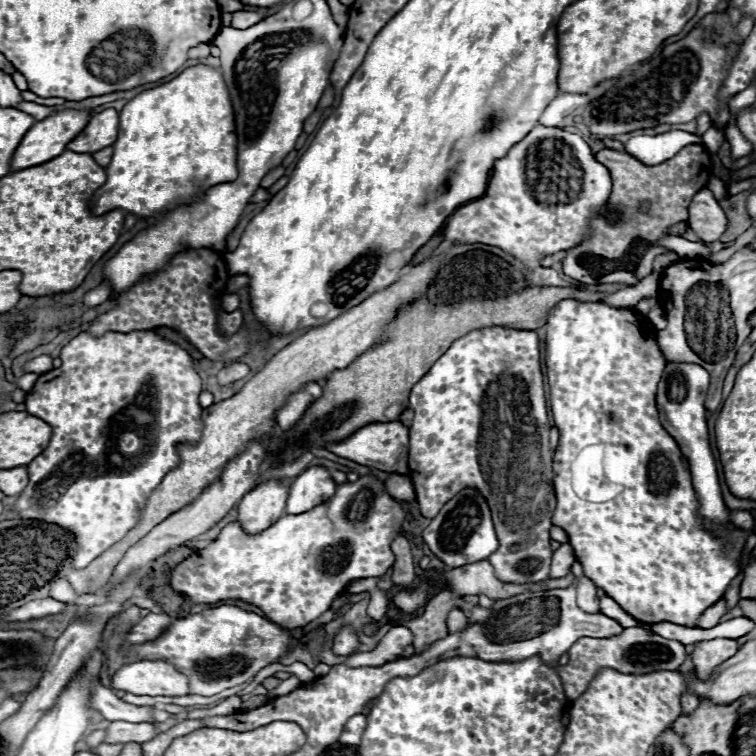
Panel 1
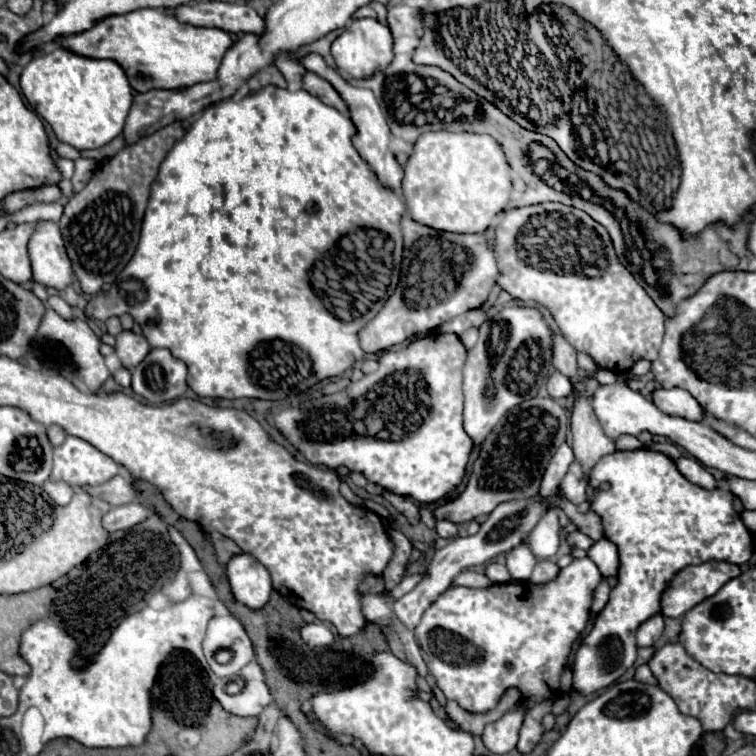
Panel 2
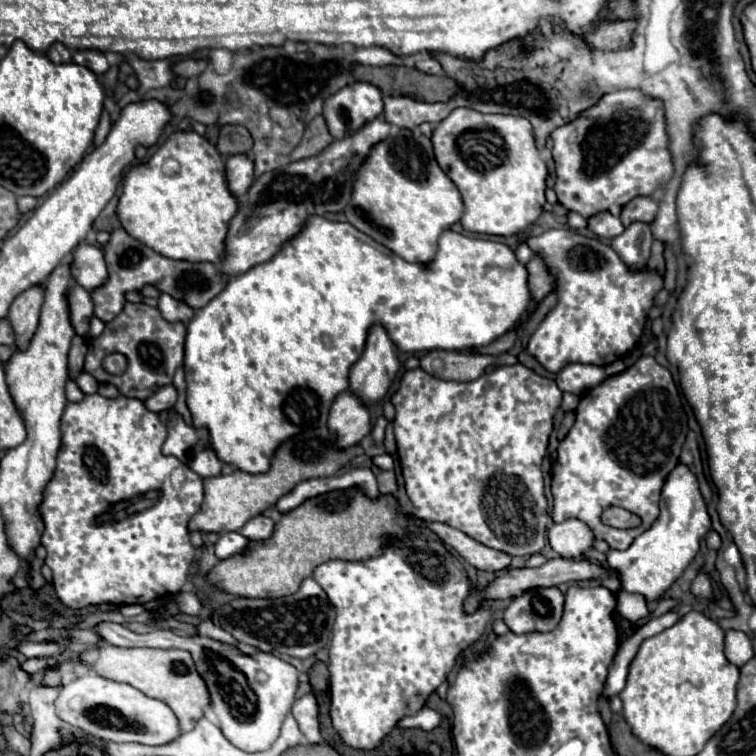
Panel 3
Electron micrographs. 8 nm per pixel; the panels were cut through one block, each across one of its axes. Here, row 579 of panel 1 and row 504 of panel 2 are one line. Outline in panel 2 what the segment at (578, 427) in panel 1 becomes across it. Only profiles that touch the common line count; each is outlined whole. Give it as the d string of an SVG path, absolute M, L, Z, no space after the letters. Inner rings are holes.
M638 448L638 450L630 450L630 452L616 450L616 452L612 452L610 456L604 456L604 458L592 468L592 472L590 472L590 476L588 476L588 486L586 486L586 488L588 488L588 490L586 490L586 494L588 494L586 500L590 502L590 510L592 510L594 514L600 516L602 528L604 528L604 536L606 536L610 542L614 542L614 544L618 546L620 568L618 568L618 576L616 576L616 578L618 578L618 584L612 588L610 600L608 600L606 608L596 616L590 634L582 640L582 644L580 644L580 648L576 650L576 656L574 656L574 666L572 666L574 682L572 682L572 686L574 686L580 694L592 694L592 692L596 692L596 690L602 690L602 688L614 684L614 682L634 664L634 660L636 660L636 650L638 650L638 646L636 646L636 630L638 630L640 624L644 624L648 618L660 614L662 592L666 590L666 584L668 584L682 568L694 566L694 564L704 564L704 562L710 562L710 560L722 560L722 562L730 562L730 564L738 564L738 566L740 566L740 564L746 564L746 562L752 558L752 552L754 552L754 548L752 548L752 546L754 546L752 534L750 534L748 528L744 526L740 514L734 510L734 506L732 506L732 494L730 494L728 490L720 490L720 488L706 490L706 488L700 488L700 486L688 482L688 480L678 472L674 460L668 458L668 456L662 454L662 452L654 452L654 450L648 450L648 448Z

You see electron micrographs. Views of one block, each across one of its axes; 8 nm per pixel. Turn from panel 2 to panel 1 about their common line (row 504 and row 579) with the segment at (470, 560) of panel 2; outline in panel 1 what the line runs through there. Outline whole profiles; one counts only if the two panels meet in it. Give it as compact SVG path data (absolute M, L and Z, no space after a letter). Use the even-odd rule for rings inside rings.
M500 326L474 330L454 342L410 392L414 420L410 426L408 464L422 516L434 518L438 510L462 488L478 488L490 504L500 542L488 562L494 566L496 578L510 584L548 580L552 562L548 530L552 526L550 518L556 506L556 496L552 486L552 454L548 446L550 424L546 414L538 342L540 338L534 330L510 330Z

